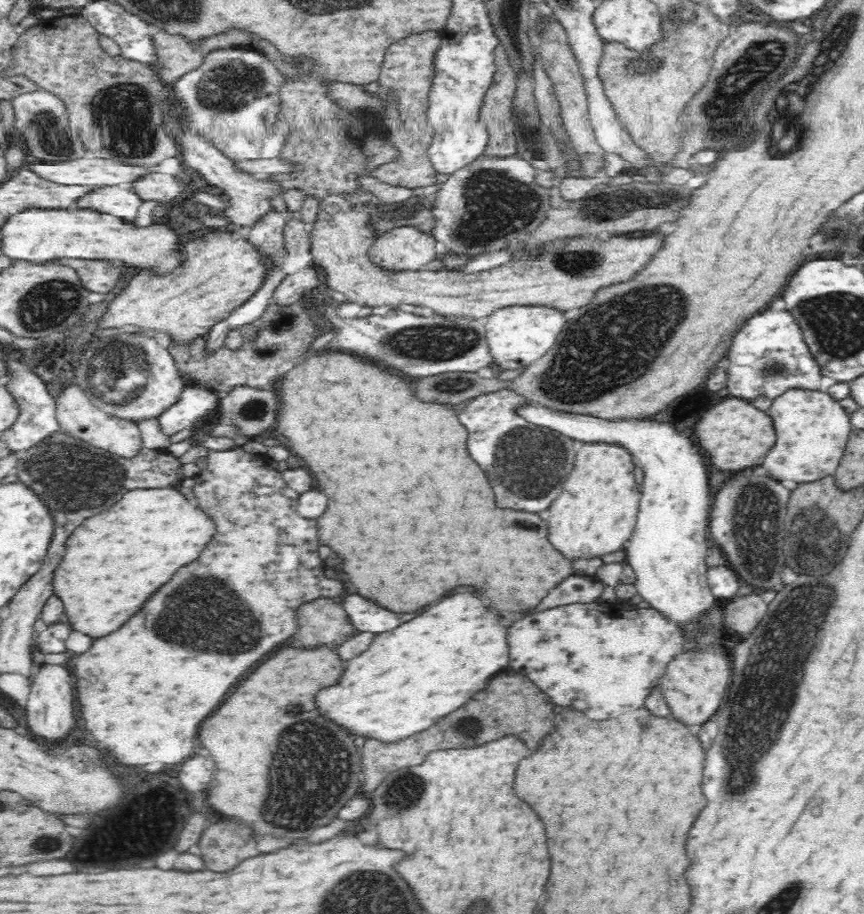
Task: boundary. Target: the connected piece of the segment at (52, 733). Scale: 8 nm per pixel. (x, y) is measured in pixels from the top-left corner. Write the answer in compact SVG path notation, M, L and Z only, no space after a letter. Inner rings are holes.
M40 664L36 674L30 678L31 687L26 699L26 722L29 729L37 736L46 740L60 740L62 737L70 736L70 728L74 726L72 718L72 674L60 664Z

